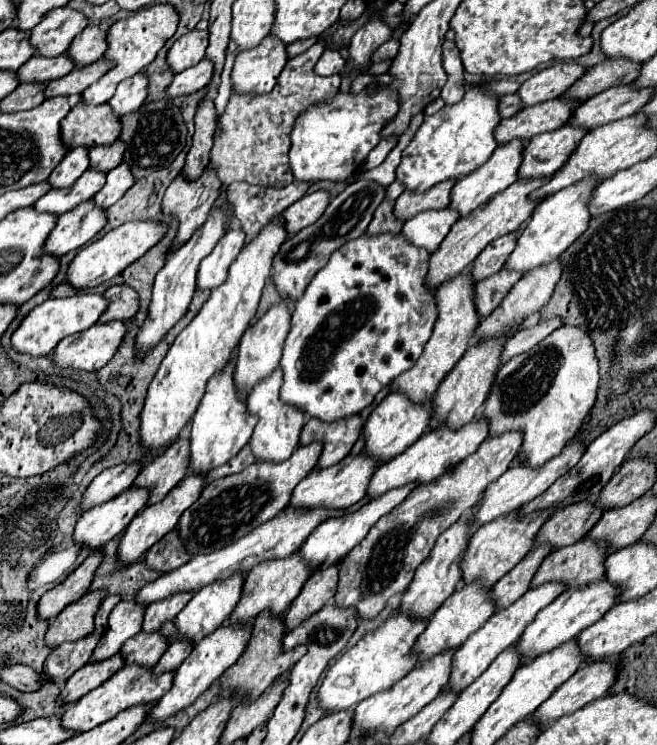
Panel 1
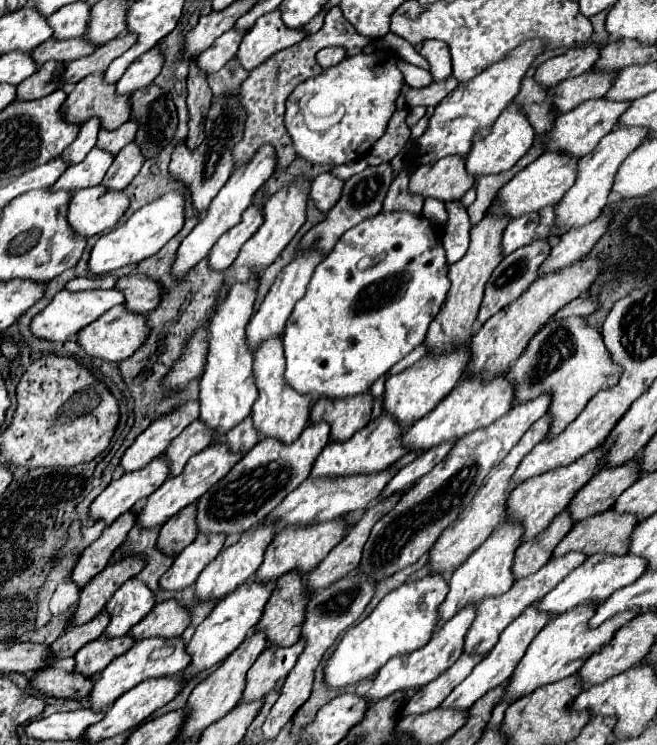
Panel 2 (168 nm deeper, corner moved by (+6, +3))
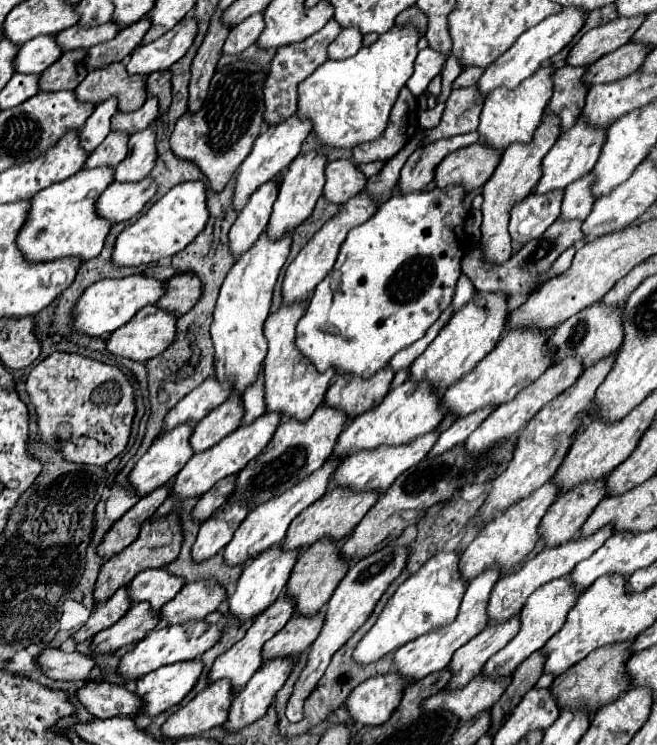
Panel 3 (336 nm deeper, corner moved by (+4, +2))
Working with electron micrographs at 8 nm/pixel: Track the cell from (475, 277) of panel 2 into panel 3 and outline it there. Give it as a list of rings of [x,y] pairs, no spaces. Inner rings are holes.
[[[545,115],[539,129],[535,131],[535,137],[527,145],[511,145],[501,155],[501,161],[491,175],[491,179],[483,187],[483,223],[481,223],[481,245],[483,245],[483,259],[491,265],[501,265],[501,261],[507,261],[513,255],[513,241],[507,231],[507,221],[511,215],[513,205],[523,201],[531,189],[539,181],[539,163],[543,155],[553,147],[553,143],[559,137],[559,119]]]

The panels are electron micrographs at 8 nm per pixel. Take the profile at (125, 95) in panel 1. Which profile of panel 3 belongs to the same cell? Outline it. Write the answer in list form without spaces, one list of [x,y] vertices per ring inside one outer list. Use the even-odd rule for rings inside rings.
[[[187,15],[181,23],[177,23],[157,41],[145,47],[137,47],[127,63],[127,73],[147,77],[155,71],[169,69],[175,61],[179,61],[187,53],[187,49],[193,43],[195,31],[197,31],[197,21],[195,17]]]

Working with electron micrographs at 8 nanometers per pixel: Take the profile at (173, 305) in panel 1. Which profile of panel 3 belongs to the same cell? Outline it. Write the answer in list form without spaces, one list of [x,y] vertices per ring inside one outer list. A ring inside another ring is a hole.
[[[291,115],[287,121],[283,121],[283,123],[275,125],[275,127],[267,127],[257,137],[249,157],[241,163],[241,169],[237,171],[237,177],[235,177],[235,191],[233,191],[233,209],[235,211],[241,211],[243,205],[247,205],[251,193],[255,193],[257,187],[261,187],[263,183],[267,183],[269,179],[279,175],[285,167],[289,167],[289,163],[299,155],[301,143],[309,135],[309,131],[311,131],[309,121],[299,121],[297,115]]]

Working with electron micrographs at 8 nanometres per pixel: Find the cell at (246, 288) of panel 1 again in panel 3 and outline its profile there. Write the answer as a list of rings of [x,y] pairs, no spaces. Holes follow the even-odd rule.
[[[321,153],[297,155],[283,175],[283,183],[279,187],[279,197],[273,205],[273,215],[265,229],[267,237],[271,241],[275,241],[275,239],[281,239],[283,235],[295,231],[313,213],[313,207],[315,207],[317,199],[321,197],[323,185],[325,185],[325,157]]]

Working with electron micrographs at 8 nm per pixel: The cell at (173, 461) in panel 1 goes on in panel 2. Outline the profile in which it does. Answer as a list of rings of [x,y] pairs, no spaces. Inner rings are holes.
[[[201,420],[189,424],[165,450],[165,456],[171,460],[171,476],[177,476],[185,468],[187,460],[193,454],[207,448],[211,442],[213,442],[213,432]]]

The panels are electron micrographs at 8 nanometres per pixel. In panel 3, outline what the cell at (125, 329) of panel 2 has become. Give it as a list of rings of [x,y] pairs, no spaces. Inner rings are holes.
[[[147,305],[145,309],[139,309],[139,313],[135,313],[135,317],[127,325],[121,325],[113,333],[109,333],[105,337],[105,347],[113,355],[143,363],[143,361],[163,353],[169,347],[169,343],[173,341],[173,337],[175,337],[175,315],[165,313],[165,311],[157,309],[155,305]]]

